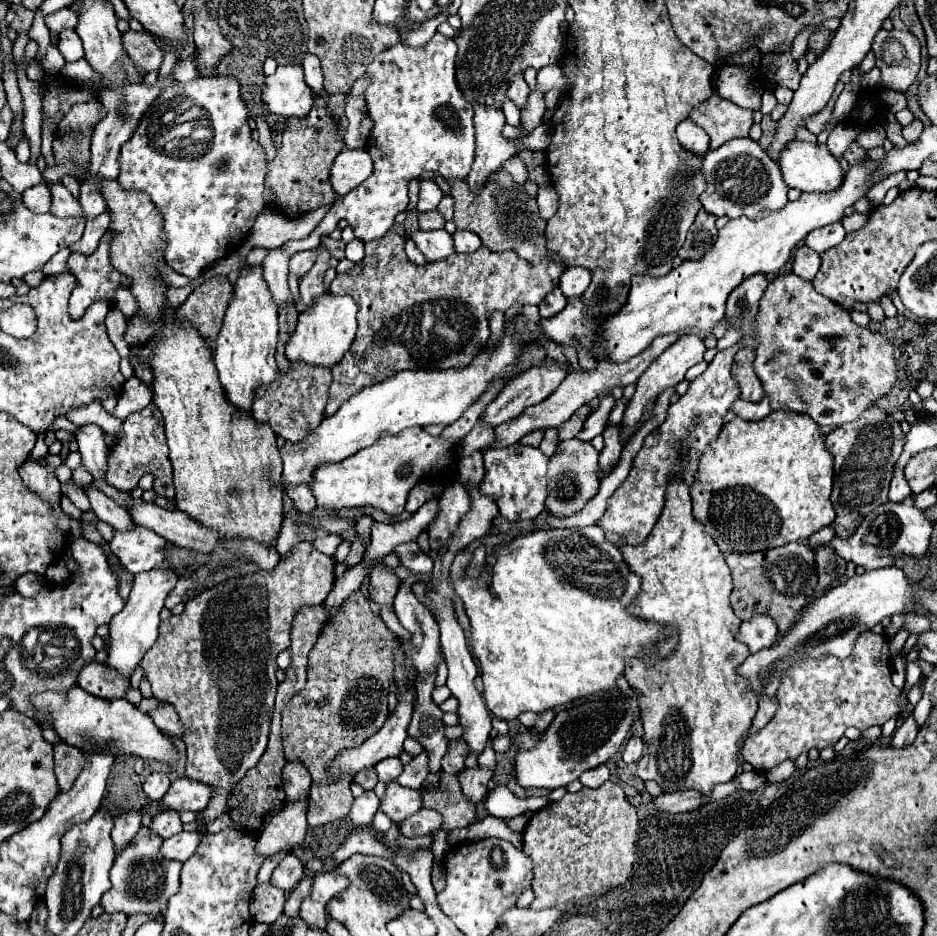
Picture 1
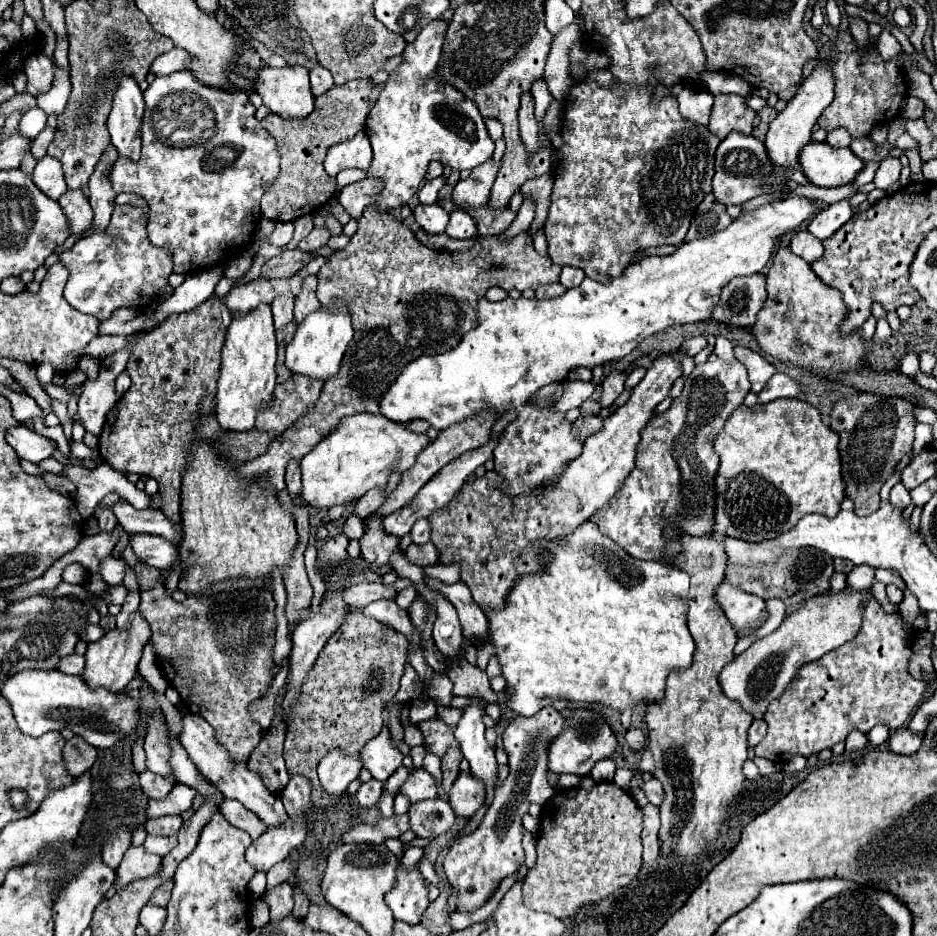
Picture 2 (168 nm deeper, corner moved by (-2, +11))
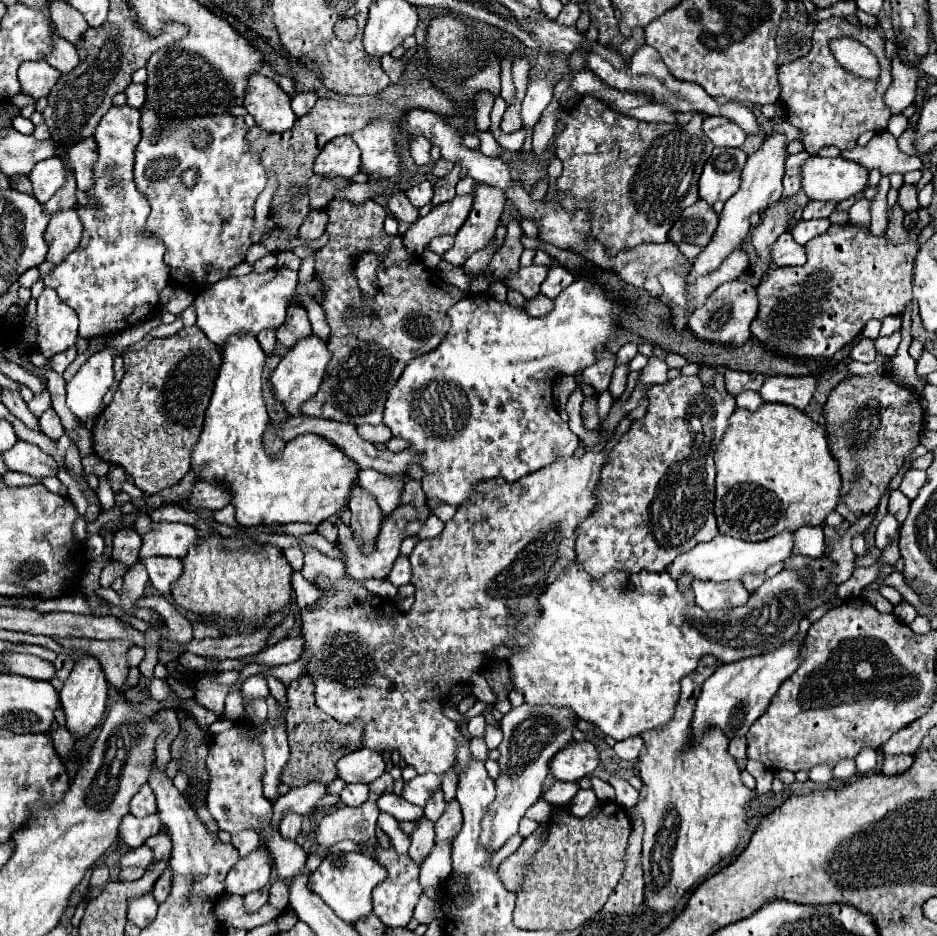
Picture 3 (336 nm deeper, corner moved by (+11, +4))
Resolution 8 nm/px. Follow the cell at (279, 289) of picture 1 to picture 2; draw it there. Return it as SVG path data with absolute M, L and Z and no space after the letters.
M279 296L273 304L273 322L275 330L281 330L285 324L293 320L293 296Z

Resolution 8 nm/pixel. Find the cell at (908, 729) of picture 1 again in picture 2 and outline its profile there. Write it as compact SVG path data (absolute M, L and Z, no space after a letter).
M899 728L889 740L889 748L897 754L907 754L907 756L915 754L919 746L921 746L921 736L909 732L907 728Z

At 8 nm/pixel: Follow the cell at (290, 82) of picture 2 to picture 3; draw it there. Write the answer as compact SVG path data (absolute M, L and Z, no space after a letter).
M258 73L248 77L244 107L266 131L288 131L298 119L290 107L290 95L276 81Z

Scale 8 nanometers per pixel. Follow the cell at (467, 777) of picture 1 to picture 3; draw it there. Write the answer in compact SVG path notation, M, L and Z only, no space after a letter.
M456 799L446 803L446 809L442 817L436 821L436 841L446 841L454 839L460 833L462 827L462 811Z

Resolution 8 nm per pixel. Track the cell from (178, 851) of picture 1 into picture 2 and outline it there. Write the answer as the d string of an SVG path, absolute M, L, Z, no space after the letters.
M147 836L147 840L145 840L145 850L149 852L149 854L157 854L157 856L165 856L167 852L171 852L171 848L177 844L177 838L175 836L171 836L171 838L167 838L167 836Z

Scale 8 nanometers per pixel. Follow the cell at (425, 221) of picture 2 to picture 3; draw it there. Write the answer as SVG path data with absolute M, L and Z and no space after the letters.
M398 191L398 193L394 193L394 195L390 197L388 207L390 207L392 215L394 215L398 221L414 223L414 221L420 217L420 215L418 215L418 209L412 207L412 203L408 201L408 197L406 197L402 191Z

